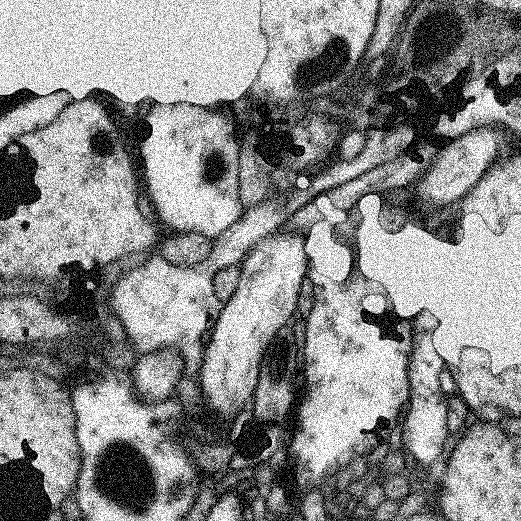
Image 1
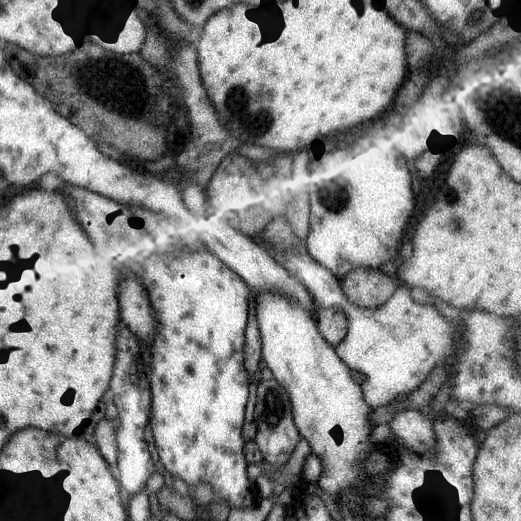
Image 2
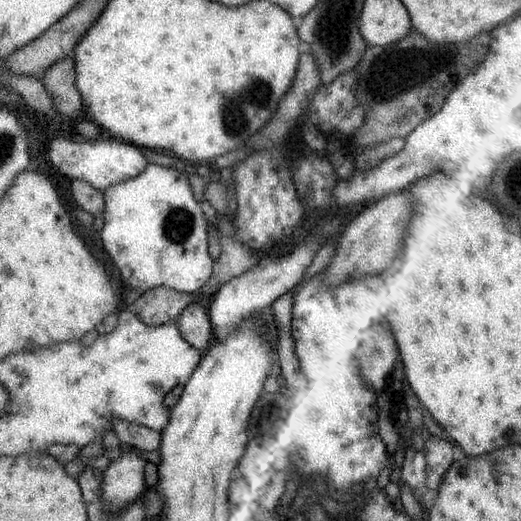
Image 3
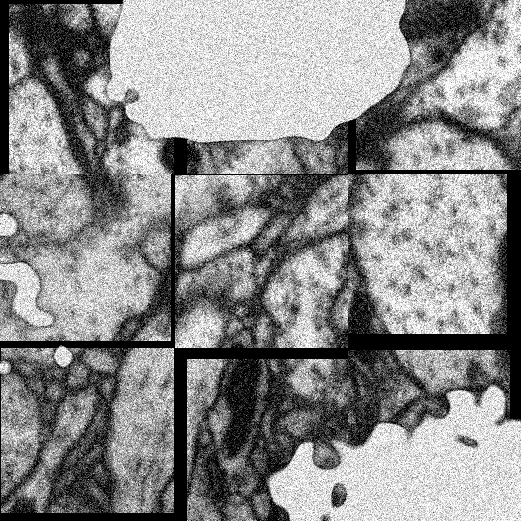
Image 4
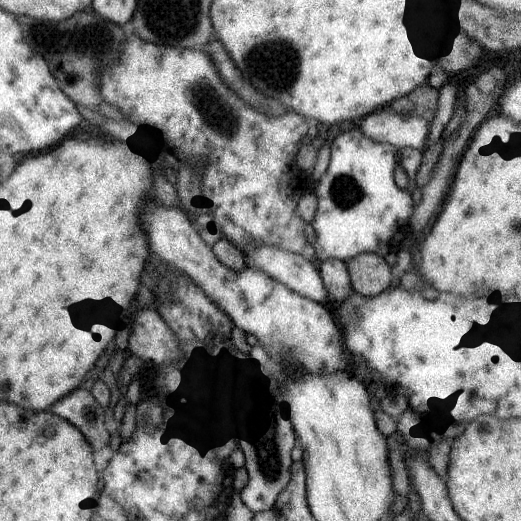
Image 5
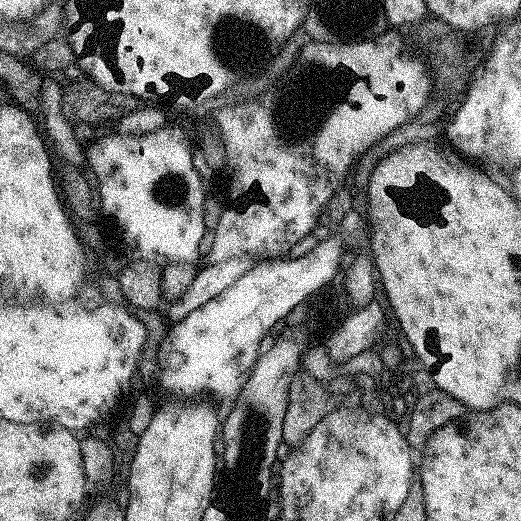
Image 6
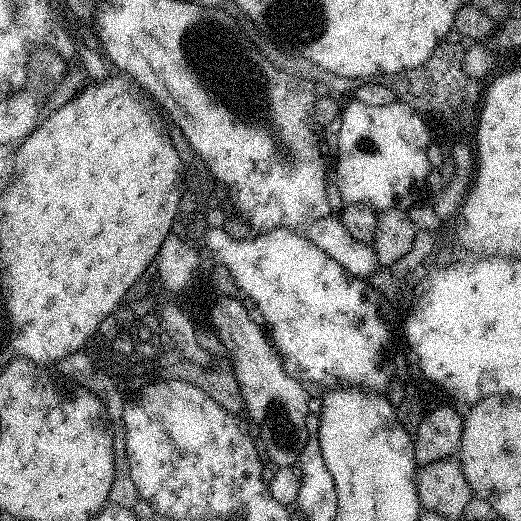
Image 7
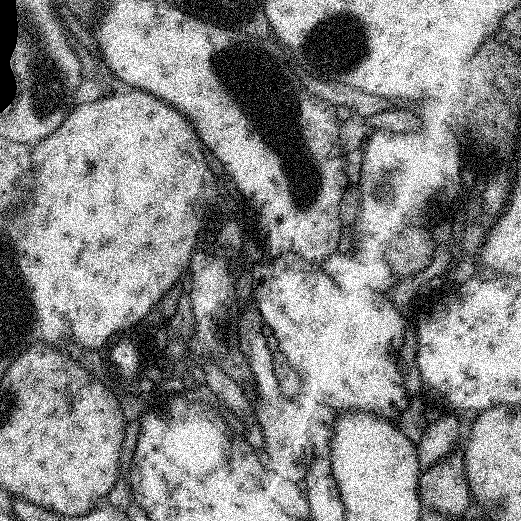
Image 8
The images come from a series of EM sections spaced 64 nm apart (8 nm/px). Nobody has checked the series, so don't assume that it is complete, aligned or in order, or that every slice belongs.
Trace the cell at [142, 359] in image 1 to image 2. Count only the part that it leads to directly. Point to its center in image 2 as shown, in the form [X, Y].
[413, 427]

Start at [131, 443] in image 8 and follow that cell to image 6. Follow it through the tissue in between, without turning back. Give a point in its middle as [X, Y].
[411, 514]

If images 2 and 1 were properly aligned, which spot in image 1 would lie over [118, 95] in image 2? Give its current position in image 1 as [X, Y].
[439, 40]

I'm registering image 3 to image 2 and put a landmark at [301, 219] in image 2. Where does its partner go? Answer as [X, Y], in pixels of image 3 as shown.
[216, 241]

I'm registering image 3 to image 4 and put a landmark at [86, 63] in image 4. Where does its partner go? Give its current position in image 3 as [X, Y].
[75, 146]

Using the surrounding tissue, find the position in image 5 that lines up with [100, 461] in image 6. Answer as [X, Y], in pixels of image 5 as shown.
[429, 462]

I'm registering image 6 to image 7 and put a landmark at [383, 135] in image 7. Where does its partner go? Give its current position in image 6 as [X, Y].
[150, 172]

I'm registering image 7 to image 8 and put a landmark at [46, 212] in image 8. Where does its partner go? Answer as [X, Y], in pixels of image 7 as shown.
[29, 215]

